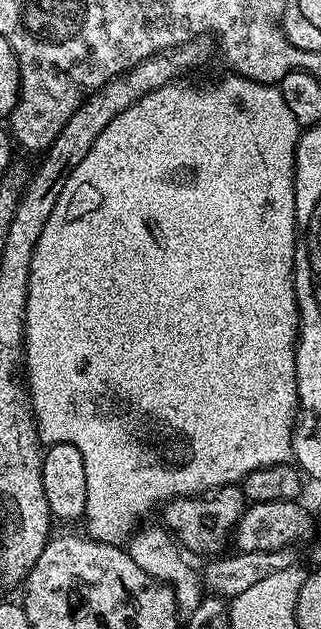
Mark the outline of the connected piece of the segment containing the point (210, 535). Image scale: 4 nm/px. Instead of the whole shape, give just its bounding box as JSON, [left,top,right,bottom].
[163,484,245,555]

